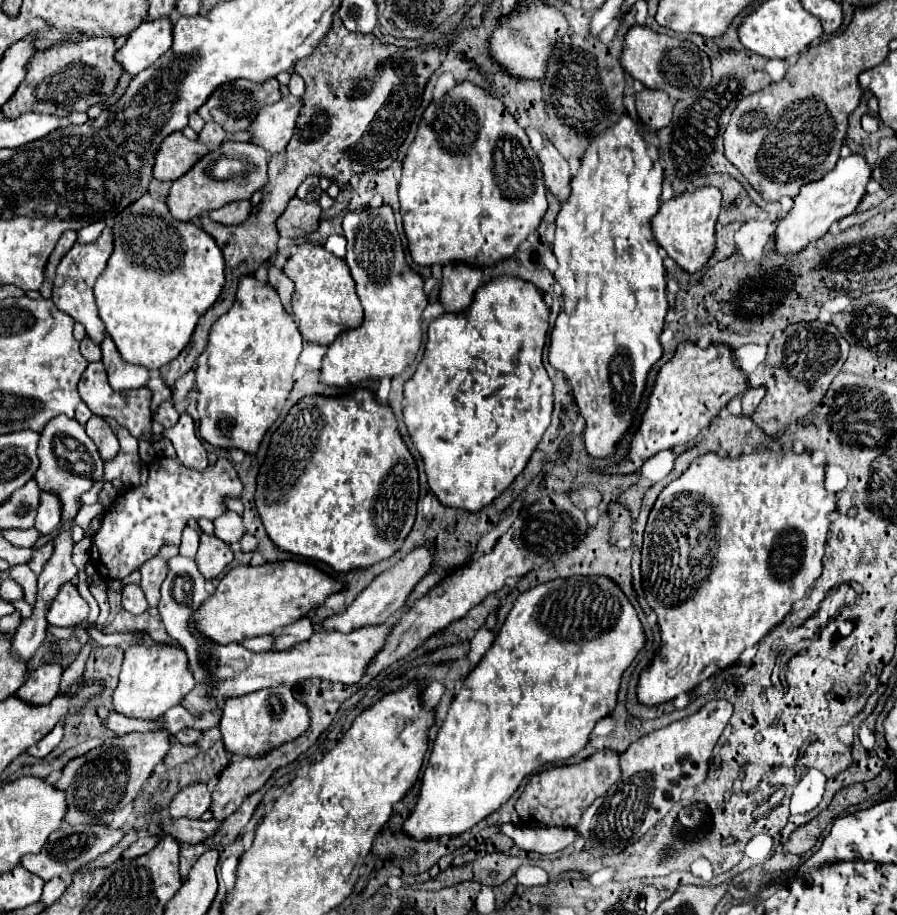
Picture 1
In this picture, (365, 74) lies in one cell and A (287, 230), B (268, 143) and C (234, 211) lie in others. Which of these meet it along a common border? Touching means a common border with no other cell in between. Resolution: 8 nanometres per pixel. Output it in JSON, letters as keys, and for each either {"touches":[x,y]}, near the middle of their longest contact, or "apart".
{"A":{"touches":[280,216]},"B":{"touches":[293,129]},"C":{"touches":[226,224]}}

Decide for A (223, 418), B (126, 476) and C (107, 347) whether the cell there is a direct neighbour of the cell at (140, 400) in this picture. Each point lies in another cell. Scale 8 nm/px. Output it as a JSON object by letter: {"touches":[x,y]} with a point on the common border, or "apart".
{"A":"apart","B":{"touches":[130,433]},"C":{"touches":[111,385]}}

